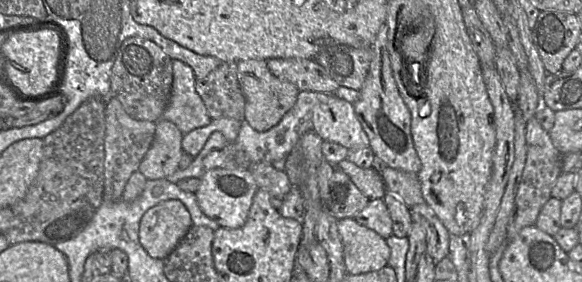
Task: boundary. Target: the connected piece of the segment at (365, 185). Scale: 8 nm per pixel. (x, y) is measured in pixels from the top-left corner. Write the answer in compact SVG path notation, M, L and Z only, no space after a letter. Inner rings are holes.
M347 159L339 162L337 167L342 169L370 200L384 197L385 184L381 174L374 167L360 168Z

